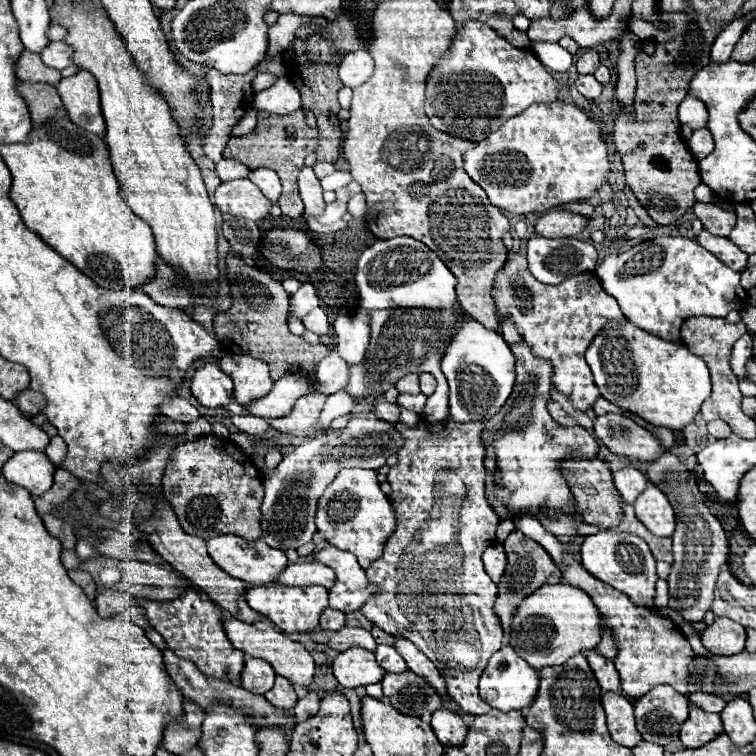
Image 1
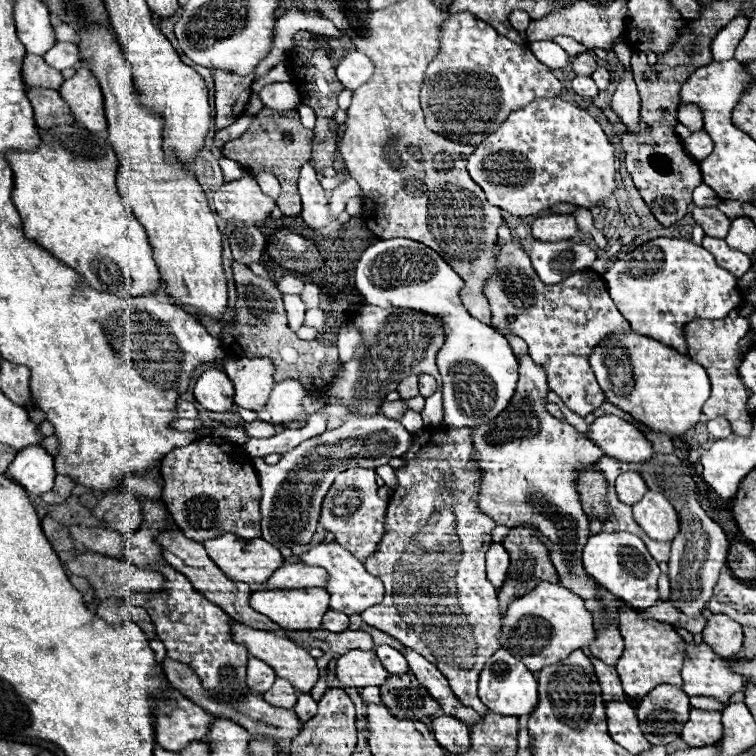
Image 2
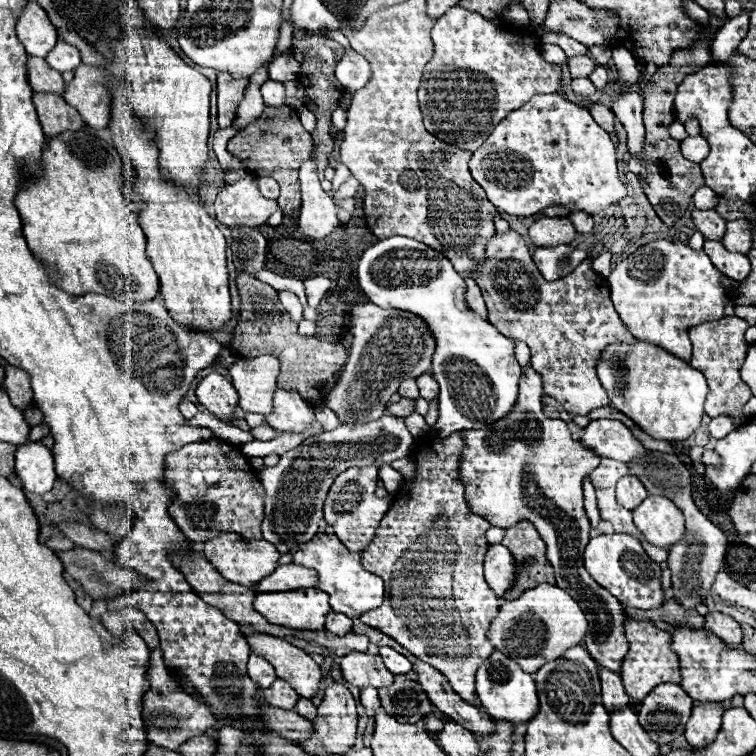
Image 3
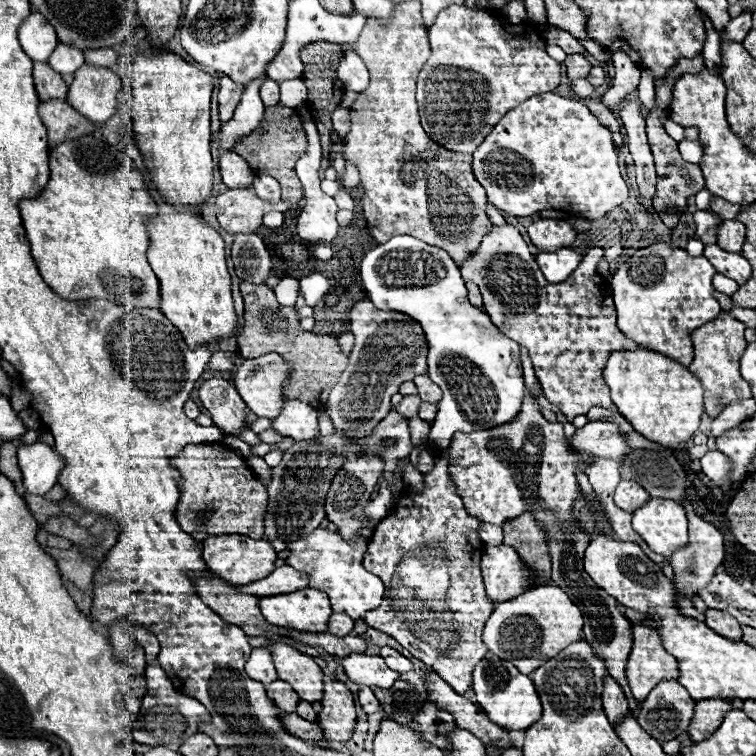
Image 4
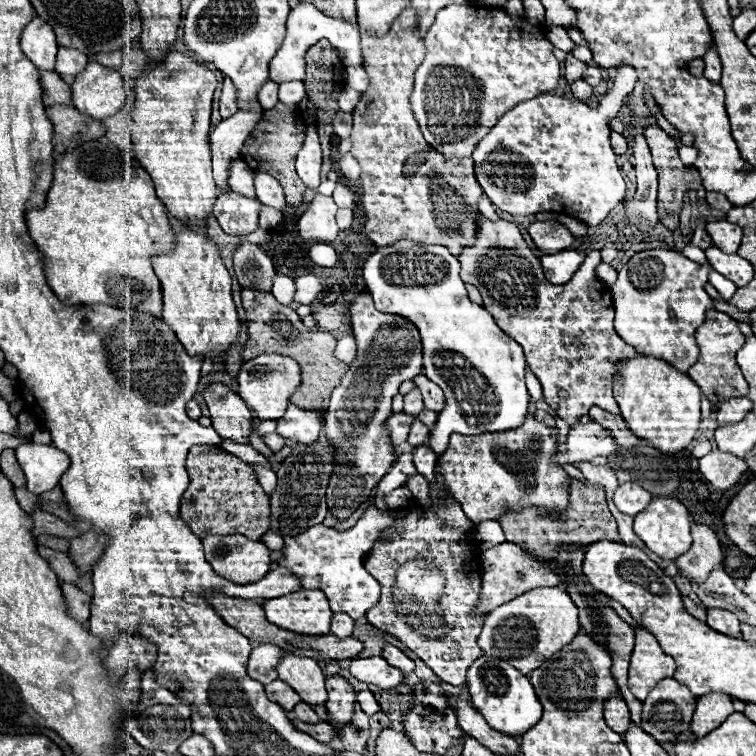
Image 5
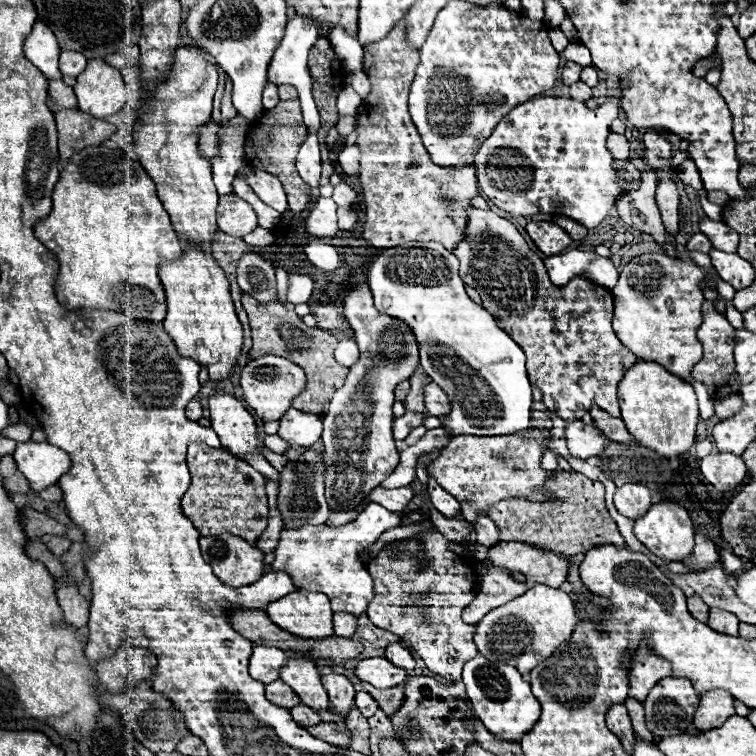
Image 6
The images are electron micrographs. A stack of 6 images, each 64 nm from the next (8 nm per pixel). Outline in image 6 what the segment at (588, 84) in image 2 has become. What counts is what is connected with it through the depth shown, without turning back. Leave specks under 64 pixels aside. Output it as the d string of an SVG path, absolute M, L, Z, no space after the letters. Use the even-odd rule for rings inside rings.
M576 82L576 84L570 86L570 96L574 100L582 100L584 102L584 100L592 98L592 88L588 84L584 84L584 82Z

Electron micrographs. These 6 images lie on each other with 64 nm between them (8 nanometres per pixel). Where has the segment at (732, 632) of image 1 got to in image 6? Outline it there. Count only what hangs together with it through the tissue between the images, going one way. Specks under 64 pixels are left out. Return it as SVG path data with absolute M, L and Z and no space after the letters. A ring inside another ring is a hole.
M712 608L712 610L710 610L710 618L708 618L708 626L710 626L712 630L722 632L722 634L738 636L738 618L736 618L734 614L730 614L730 612Z

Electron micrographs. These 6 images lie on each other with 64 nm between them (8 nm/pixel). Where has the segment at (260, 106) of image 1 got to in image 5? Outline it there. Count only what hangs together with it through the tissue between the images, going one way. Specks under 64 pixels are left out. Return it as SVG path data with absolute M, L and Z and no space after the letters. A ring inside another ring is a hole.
M268 80L262 86L262 90L258 94L258 100L260 100L262 108L272 108L274 104L278 104L278 84L272 82L272 80Z

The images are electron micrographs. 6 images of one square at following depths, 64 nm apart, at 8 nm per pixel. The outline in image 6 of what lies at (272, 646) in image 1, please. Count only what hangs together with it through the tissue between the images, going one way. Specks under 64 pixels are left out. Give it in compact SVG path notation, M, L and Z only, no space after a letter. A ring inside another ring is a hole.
M288 660L288 664L282 668L280 678L294 688L294 692L300 696L302 704L314 708L314 712L328 710L328 694L324 686L320 684L320 674L310 660Z

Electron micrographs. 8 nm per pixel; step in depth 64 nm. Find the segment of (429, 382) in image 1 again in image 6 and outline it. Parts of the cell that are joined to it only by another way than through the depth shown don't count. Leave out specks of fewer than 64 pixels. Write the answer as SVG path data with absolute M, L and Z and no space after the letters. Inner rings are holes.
M430 382L424 388L424 406L432 416L446 416L450 412L450 398L438 384Z

